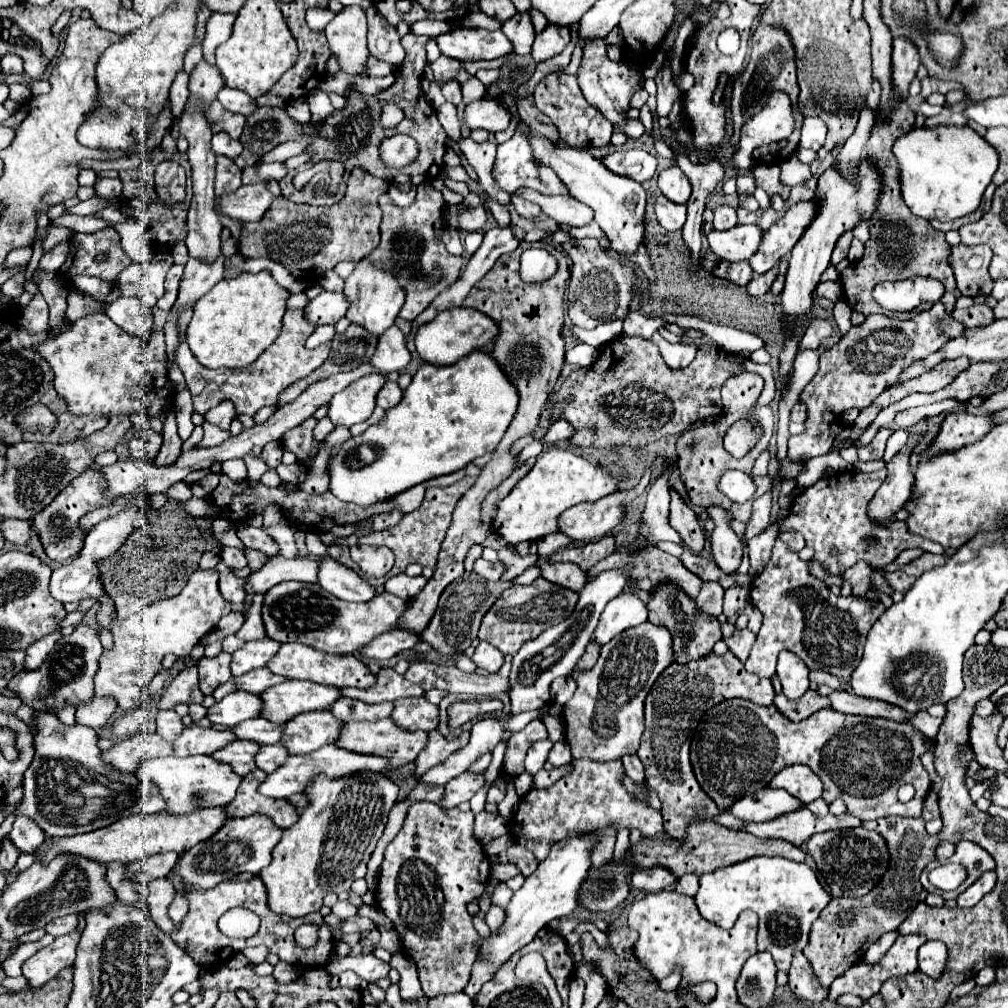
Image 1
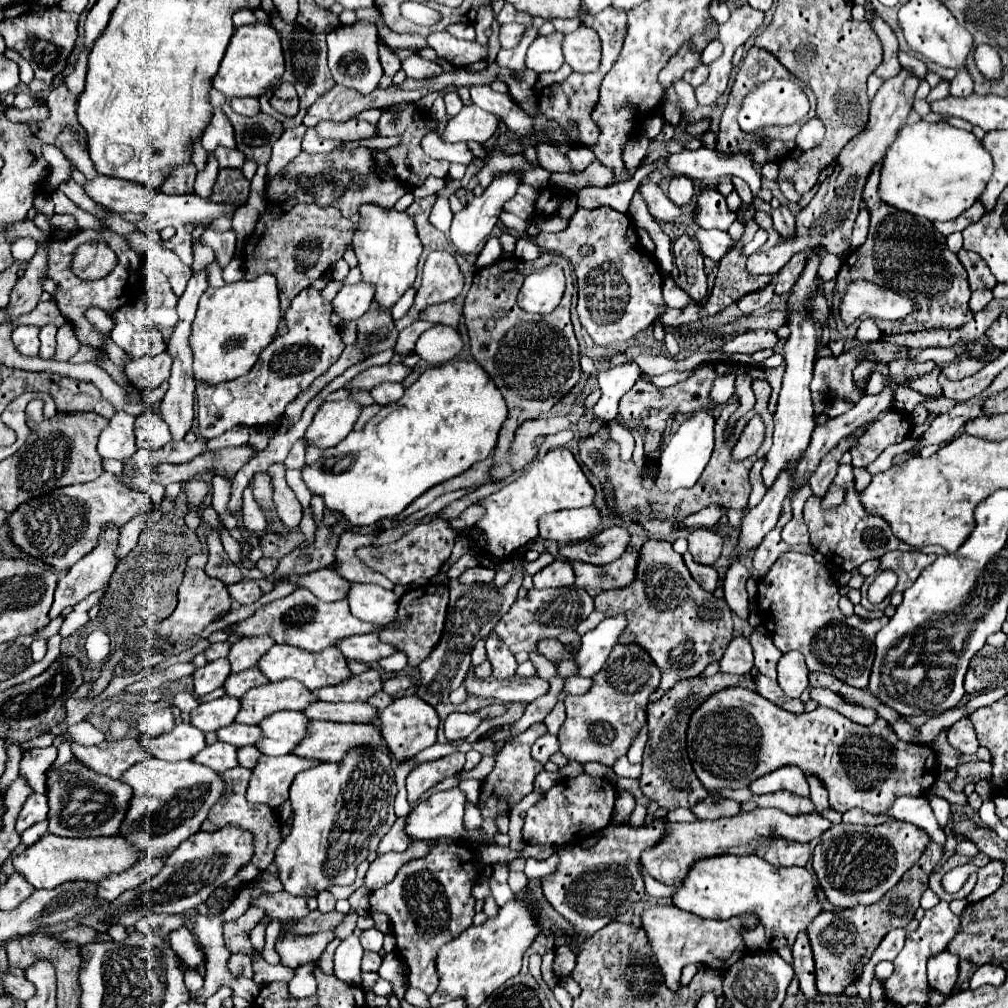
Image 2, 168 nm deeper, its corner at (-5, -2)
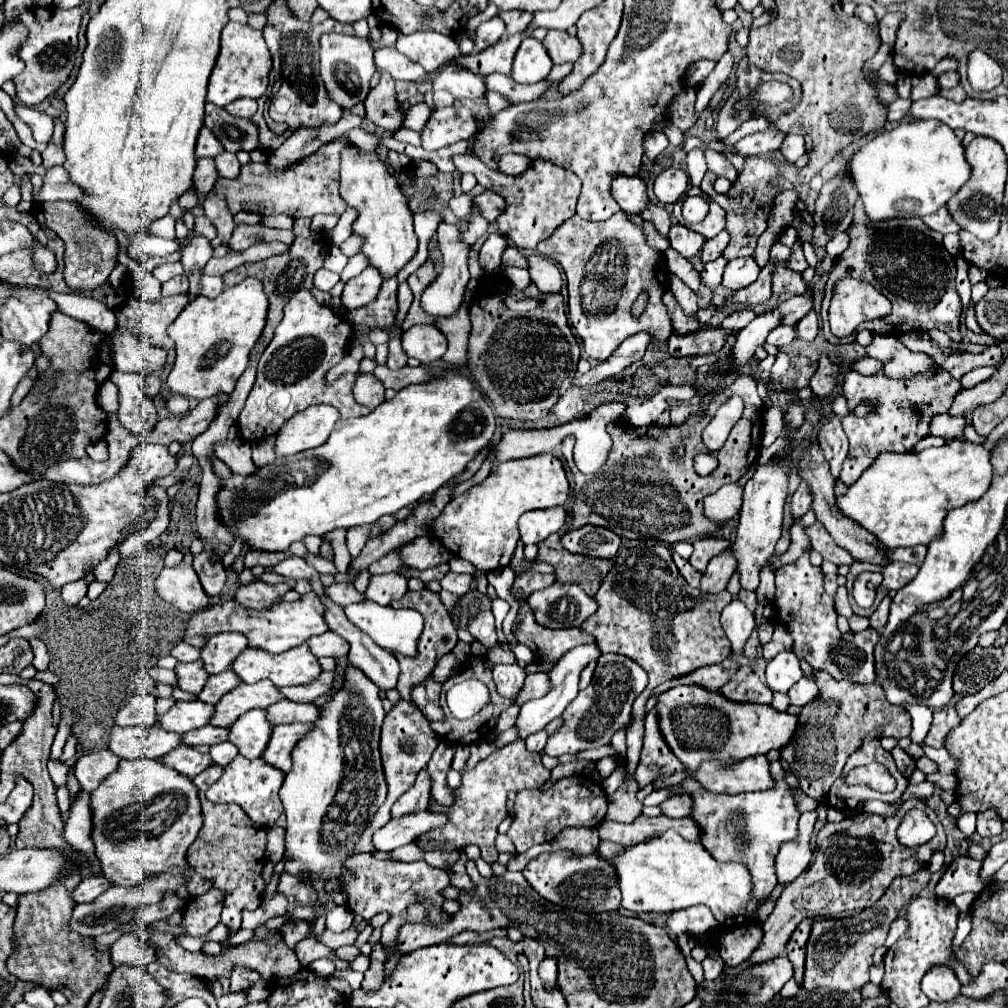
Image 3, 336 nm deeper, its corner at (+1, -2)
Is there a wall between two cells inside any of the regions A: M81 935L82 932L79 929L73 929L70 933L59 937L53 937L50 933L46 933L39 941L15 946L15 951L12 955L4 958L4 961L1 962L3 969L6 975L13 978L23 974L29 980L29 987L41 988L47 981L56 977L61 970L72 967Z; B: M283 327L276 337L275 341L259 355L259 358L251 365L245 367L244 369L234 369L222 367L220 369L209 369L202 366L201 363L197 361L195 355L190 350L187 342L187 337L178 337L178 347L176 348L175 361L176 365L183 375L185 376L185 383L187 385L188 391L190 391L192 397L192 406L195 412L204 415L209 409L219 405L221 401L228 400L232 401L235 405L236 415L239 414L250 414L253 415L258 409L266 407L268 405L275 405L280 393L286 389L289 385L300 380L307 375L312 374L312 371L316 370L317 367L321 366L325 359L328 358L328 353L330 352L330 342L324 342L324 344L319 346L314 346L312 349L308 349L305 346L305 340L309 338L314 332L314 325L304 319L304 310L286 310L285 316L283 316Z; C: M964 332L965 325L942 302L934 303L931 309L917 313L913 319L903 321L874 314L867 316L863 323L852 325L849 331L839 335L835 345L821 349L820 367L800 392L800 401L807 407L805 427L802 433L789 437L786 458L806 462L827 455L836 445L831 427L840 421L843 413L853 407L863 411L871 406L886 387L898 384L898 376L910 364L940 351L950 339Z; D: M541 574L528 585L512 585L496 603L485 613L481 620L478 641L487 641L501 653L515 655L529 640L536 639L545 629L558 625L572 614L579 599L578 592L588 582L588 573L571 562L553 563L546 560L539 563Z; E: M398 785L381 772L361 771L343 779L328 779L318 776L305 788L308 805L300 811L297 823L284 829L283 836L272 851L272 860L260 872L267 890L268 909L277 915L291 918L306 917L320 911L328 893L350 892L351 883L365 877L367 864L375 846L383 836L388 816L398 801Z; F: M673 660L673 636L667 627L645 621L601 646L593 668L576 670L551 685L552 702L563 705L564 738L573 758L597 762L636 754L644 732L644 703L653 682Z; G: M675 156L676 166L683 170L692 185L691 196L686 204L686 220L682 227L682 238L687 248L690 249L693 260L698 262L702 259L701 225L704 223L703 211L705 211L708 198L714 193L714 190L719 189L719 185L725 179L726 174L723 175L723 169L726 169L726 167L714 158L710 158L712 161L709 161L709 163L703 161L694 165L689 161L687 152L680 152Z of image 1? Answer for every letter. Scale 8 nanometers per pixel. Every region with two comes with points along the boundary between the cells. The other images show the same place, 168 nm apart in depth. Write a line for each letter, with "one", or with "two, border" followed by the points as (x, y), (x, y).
A: two, border (56, 937), (51, 944), (37, 950), (21, 966), (22, 973)
B: one
C: one
D: two, border (541, 577), (543, 576), (550, 582), (555, 582), (560, 586), (577, 592)
E: one
F: two, border (571, 676), (574, 680), (575, 690), (563, 706)
G: one

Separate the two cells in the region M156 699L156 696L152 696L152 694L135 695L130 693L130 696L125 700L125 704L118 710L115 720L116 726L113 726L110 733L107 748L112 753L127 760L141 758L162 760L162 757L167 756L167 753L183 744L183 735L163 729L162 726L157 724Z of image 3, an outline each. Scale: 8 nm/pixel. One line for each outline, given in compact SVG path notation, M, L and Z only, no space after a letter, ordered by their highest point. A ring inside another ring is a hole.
M152 694L130 696L125 700L125 704L118 710L115 720L118 727L152 727L157 724L156 696Z
M159 724L152 727L113 726L107 748L121 759L162 760L180 744L183 744L183 735L163 729Z

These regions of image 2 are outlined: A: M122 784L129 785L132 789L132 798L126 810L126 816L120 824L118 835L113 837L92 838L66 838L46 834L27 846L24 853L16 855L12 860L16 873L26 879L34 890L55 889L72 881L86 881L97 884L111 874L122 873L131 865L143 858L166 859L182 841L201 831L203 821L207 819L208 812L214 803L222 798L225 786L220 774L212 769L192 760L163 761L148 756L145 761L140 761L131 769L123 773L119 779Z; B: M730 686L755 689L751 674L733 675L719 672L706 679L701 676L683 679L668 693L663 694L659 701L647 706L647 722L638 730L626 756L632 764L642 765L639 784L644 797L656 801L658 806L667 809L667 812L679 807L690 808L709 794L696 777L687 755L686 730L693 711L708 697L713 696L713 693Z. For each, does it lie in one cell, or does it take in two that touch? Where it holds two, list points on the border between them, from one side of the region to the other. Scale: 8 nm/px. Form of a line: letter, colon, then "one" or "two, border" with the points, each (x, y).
A: two, border (118, 835), (125, 838), (142, 856)
B: two, border (646, 722), (648, 731), (641, 763)

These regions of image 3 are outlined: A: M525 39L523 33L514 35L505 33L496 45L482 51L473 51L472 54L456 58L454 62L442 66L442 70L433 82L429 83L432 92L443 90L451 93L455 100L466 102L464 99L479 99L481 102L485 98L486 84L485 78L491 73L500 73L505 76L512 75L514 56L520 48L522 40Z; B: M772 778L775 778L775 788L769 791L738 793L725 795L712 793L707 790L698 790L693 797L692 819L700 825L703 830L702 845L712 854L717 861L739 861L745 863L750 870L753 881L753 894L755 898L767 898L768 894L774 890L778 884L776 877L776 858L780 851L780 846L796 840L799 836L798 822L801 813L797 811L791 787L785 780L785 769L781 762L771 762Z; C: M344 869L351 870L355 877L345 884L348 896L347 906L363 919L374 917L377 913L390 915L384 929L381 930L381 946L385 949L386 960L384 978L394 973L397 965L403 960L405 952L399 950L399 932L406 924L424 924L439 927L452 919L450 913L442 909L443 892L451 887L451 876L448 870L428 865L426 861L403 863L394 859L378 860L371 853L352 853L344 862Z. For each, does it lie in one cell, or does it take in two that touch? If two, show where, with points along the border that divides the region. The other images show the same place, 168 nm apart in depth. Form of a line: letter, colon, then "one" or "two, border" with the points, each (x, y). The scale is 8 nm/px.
A: two, border (452, 63), (475, 72), (484, 78)
B: one
C: one

